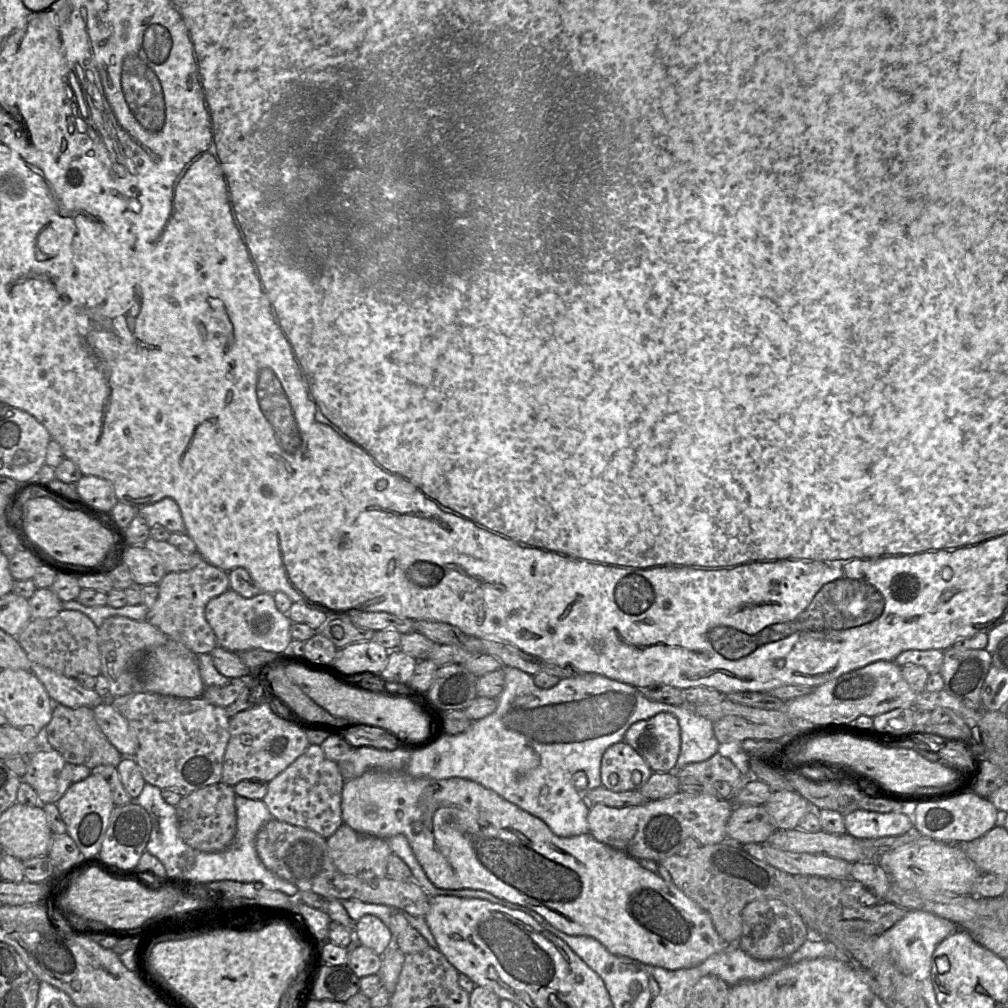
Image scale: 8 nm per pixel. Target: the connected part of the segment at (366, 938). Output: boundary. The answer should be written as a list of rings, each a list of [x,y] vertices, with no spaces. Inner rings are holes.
[[[366,914],[355,923],[355,942],[383,956],[393,946],[394,937],[377,916]]]

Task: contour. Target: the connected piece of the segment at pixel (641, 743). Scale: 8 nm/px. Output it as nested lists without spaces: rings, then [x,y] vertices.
[[[658,713],[632,724],[623,741],[646,761],[653,773],[673,771],[681,745],[678,720],[671,713]]]

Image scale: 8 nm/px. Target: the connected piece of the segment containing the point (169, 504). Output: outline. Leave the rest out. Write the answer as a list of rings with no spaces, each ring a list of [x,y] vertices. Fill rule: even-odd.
[[[163,498],[153,504],[136,508],[141,516],[152,528],[163,526],[171,533],[186,533],[186,527],[177,503],[171,498]]]

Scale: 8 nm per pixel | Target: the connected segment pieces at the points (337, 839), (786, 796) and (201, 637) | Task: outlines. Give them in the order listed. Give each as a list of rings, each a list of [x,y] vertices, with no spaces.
[[[343,823],[326,842],[341,873],[363,879],[387,876],[387,862],[393,854],[387,839],[358,833]]]
[[[795,791],[772,792],[763,805],[776,829],[795,829],[801,818],[811,810],[811,804]]]
[[[206,561],[183,572],[169,572],[158,583],[158,597],[148,609],[145,621],[157,627],[170,640],[177,641],[196,655],[210,654],[218,645],[215,633],[205,617],[208,602],[230,589],[228,572]]]

